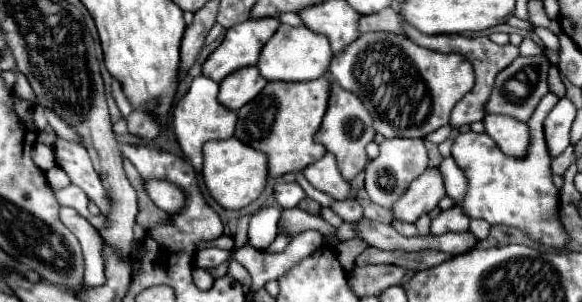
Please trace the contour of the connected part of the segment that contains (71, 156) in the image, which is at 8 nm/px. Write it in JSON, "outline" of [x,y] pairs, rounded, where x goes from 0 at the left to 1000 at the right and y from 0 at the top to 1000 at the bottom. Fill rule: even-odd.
{"outline":[[[101,460],[98,467],[98,533],[105,560],[119,579],[122,606],[139,619],[149,639],[149,652],[174,692],[174,705],[184,705],[191,666],[180,652],[177,613],[156,546],[149,493],[139,480],[125,480],[122,467]]]}

